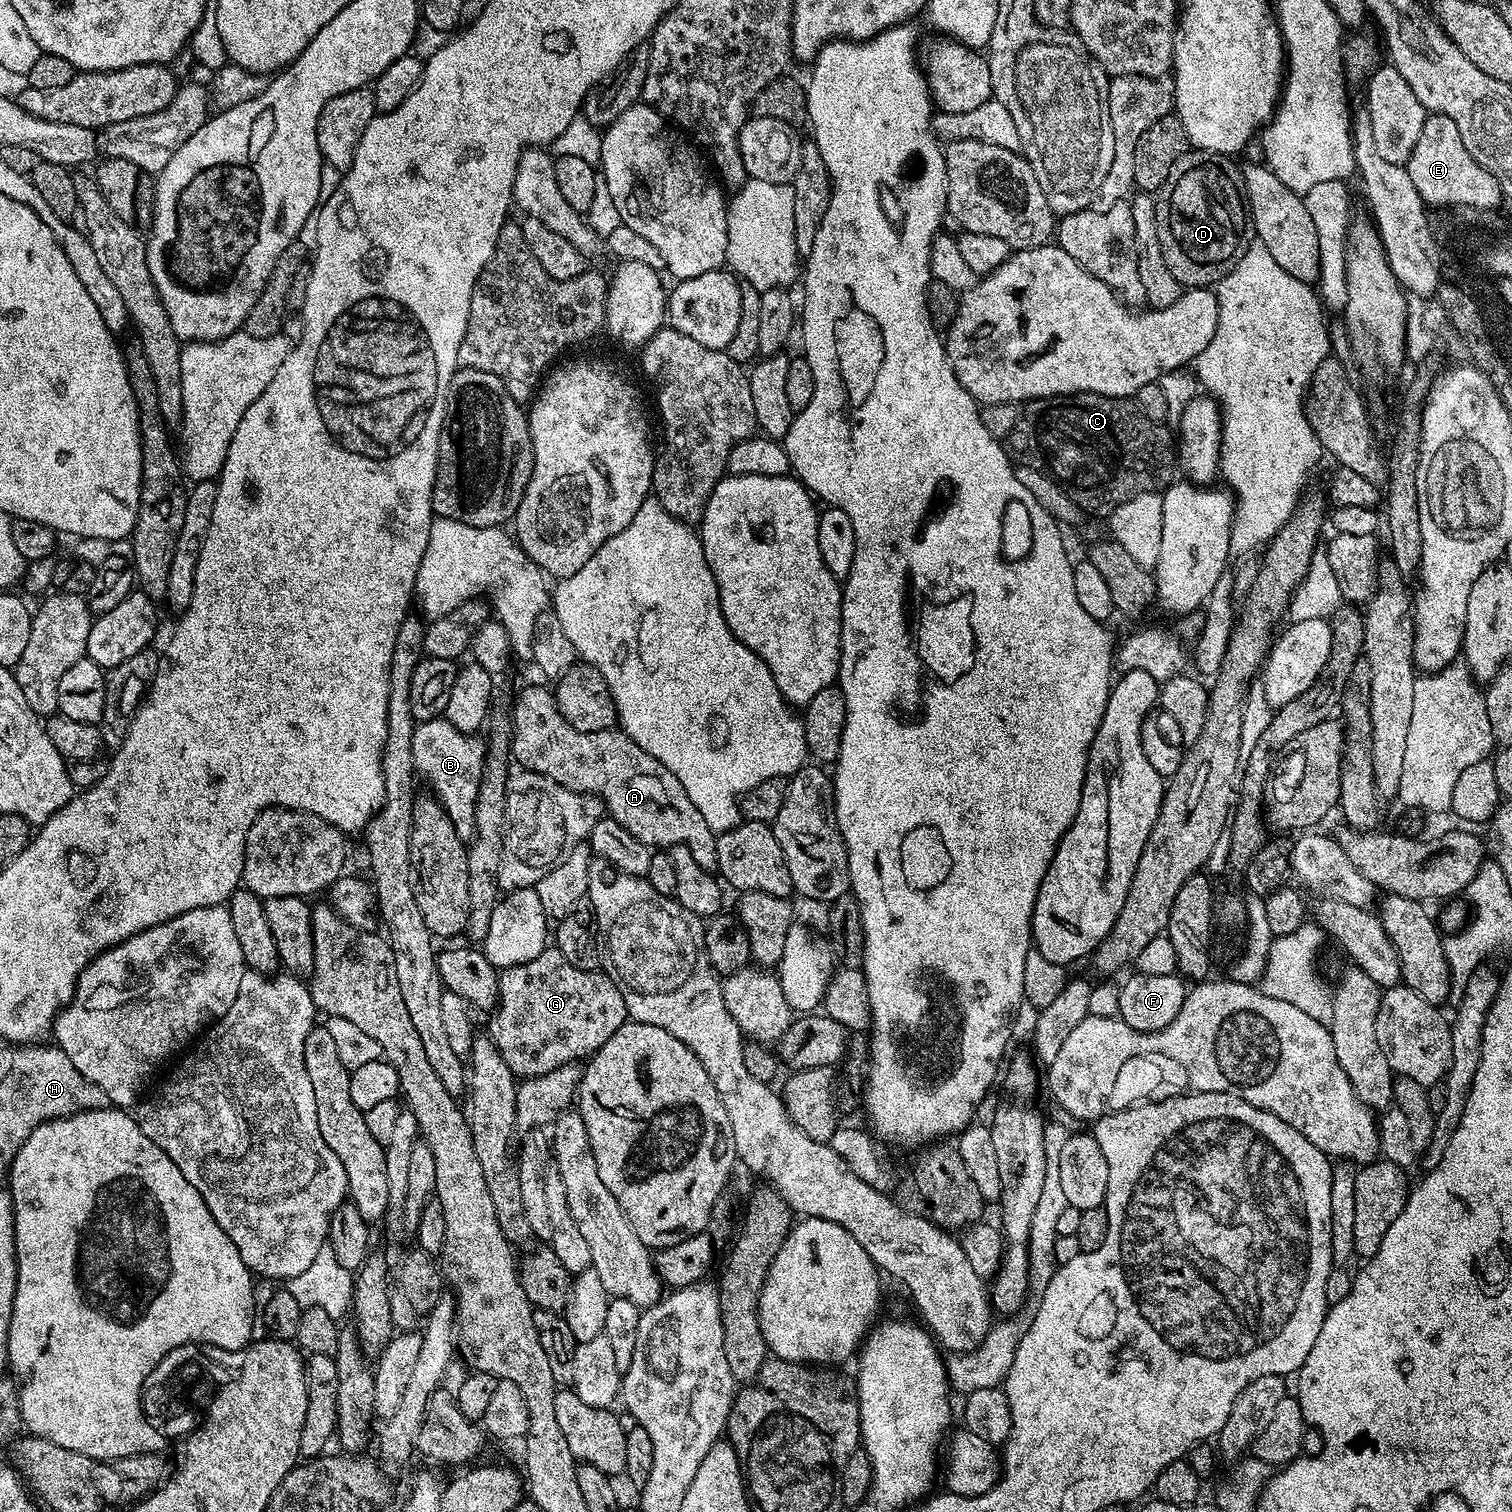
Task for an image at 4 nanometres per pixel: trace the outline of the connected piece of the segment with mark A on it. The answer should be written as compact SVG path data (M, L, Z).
M532 684L524 688L516 696L516 705L510 711L510 727L512 729L512 746L510 756L513 761L520 763L519 767L526 772L537 772L562 786L575 792L582 792L590 796L599 796L600 803L604 805L607 815L616 820L634 838L649 846L671 846L681 844L690 850L691 856L702 866L702 870L710 873L716 872L718 866L717 833L706 826L706 818L698 811L698 806L690 802L690 794L682 790L682 782L666 766L658 762L634 738L630 738L616 728L607 728L601 732L583 732L574 730L566 718L558 710L553 693L538 685Z

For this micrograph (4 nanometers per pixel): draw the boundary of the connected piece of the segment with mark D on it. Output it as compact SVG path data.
M1189 150L1184 153L1170 170L1164 185L1156 196L1156 233L1162 246L1162 258L1170 266L1170 274L1178 278L1185 289L1208 288L1220 283L1220 279L1246 254L1252 245L1254 229L1252 212L1248 208L1248 196L1244 193L1244 173L1241 165L1231 156L1221 156L1219 152Z

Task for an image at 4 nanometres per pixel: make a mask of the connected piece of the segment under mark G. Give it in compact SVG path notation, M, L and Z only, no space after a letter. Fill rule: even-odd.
M548 946L528 962L499 973L500 994L494 1009L496 1017L489 1022L486 1032L515 1077L546 1075L567 1064L575 1065L595 1054L626 1023L629 1014L625 989L611 975L603 976L602 973L600 970L587 972L566 962L564 955L554 946Z

